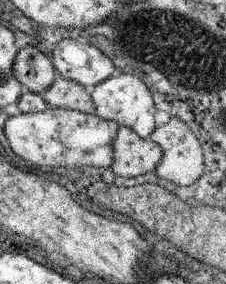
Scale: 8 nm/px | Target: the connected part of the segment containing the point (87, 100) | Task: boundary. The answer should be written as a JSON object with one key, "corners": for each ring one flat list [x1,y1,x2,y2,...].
{"corners":[[57,76,52,86,44,93,43,99,50,107,70,109,95,115,95,106,90,90,80,83]]}

